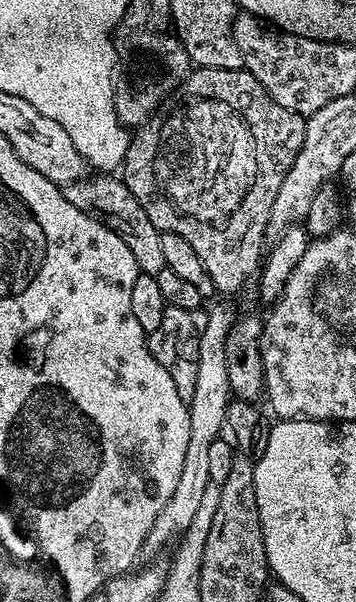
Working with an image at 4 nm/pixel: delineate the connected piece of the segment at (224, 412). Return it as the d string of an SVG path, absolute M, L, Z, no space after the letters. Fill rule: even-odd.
M216 307L208 311L206 333L202 333L202 341L198 345L198 381L194 385L194 397L188 403L190 442L186 444L186 457L182 460L182 474L178 476L178 485L174 493L170 493L170 501L166 501L162 513L158 513L148 534L146 543L149 548L160 547L172 538L175 540L183 536L193 526L192 518L199 513L200 506L208 495L208 487L212 483L210 445L214 445L214 441L221 438L228 422L228 404L234 399L234 392L230 389L230 377L226 377L226 343L236 320L237 316L232 315L228 307Z

